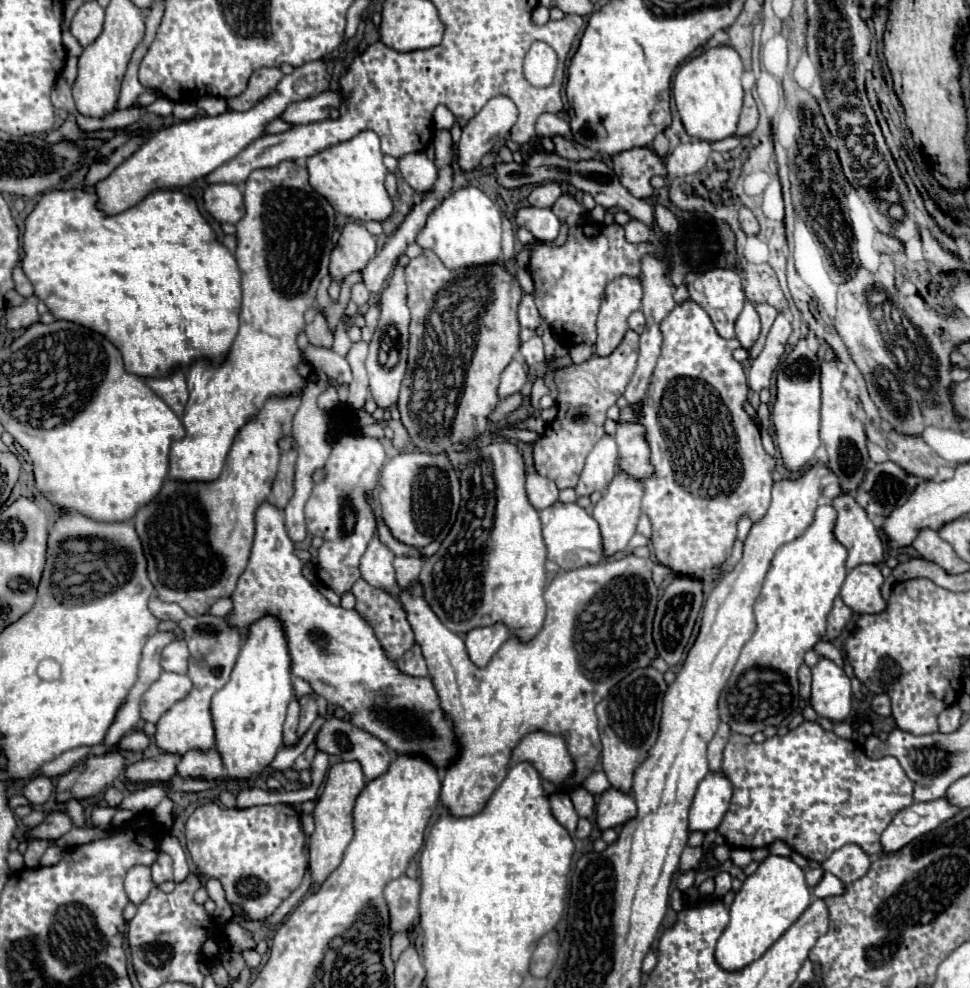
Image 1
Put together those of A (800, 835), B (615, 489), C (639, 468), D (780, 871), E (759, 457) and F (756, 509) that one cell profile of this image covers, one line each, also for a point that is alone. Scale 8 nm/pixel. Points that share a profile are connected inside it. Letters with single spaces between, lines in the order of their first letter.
A
B
C
D
E F

